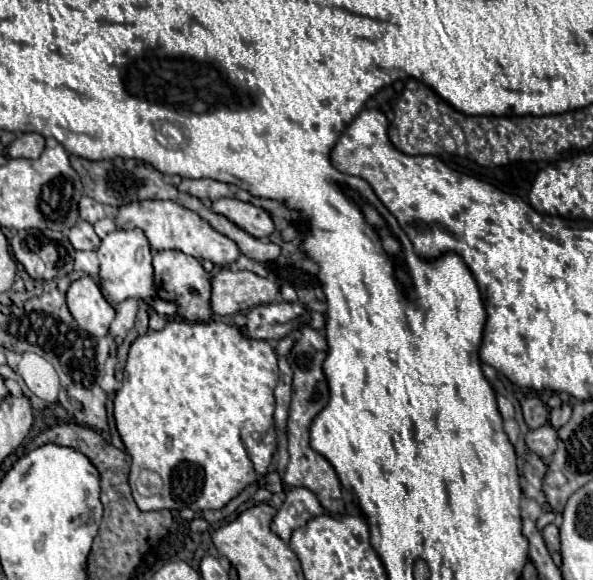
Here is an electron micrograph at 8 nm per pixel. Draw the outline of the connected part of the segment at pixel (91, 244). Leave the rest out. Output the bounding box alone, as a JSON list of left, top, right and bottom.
[69,221,101,251]

